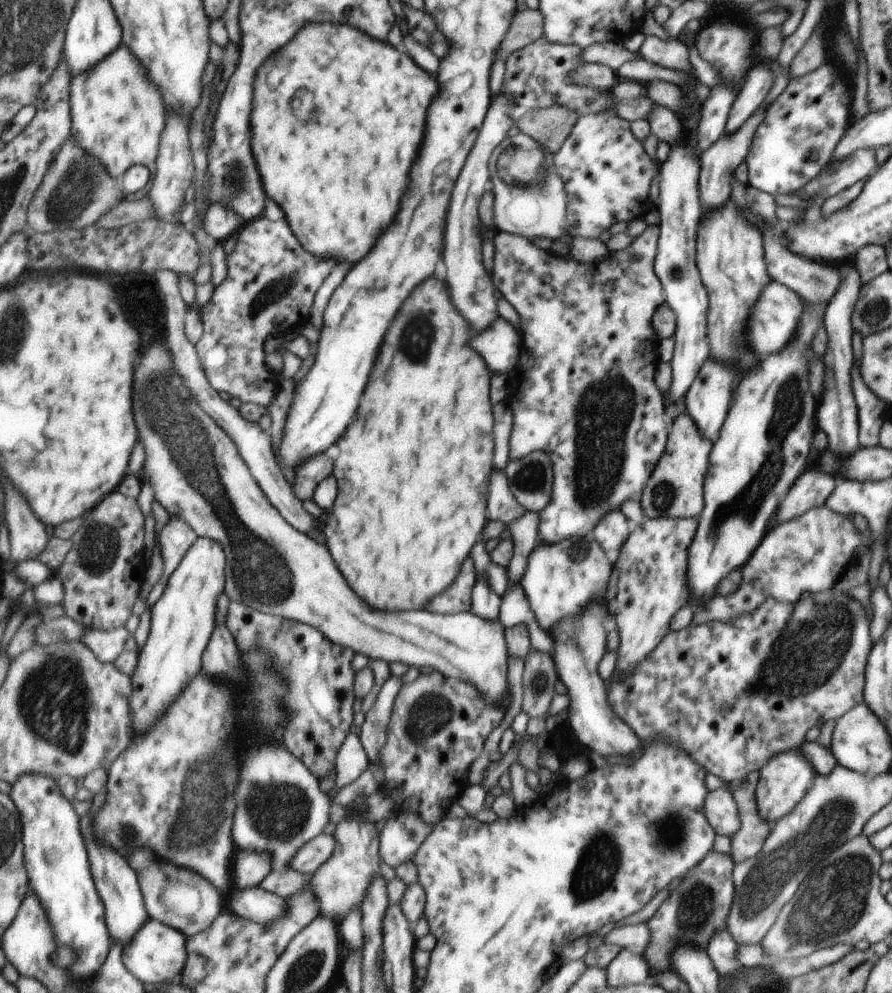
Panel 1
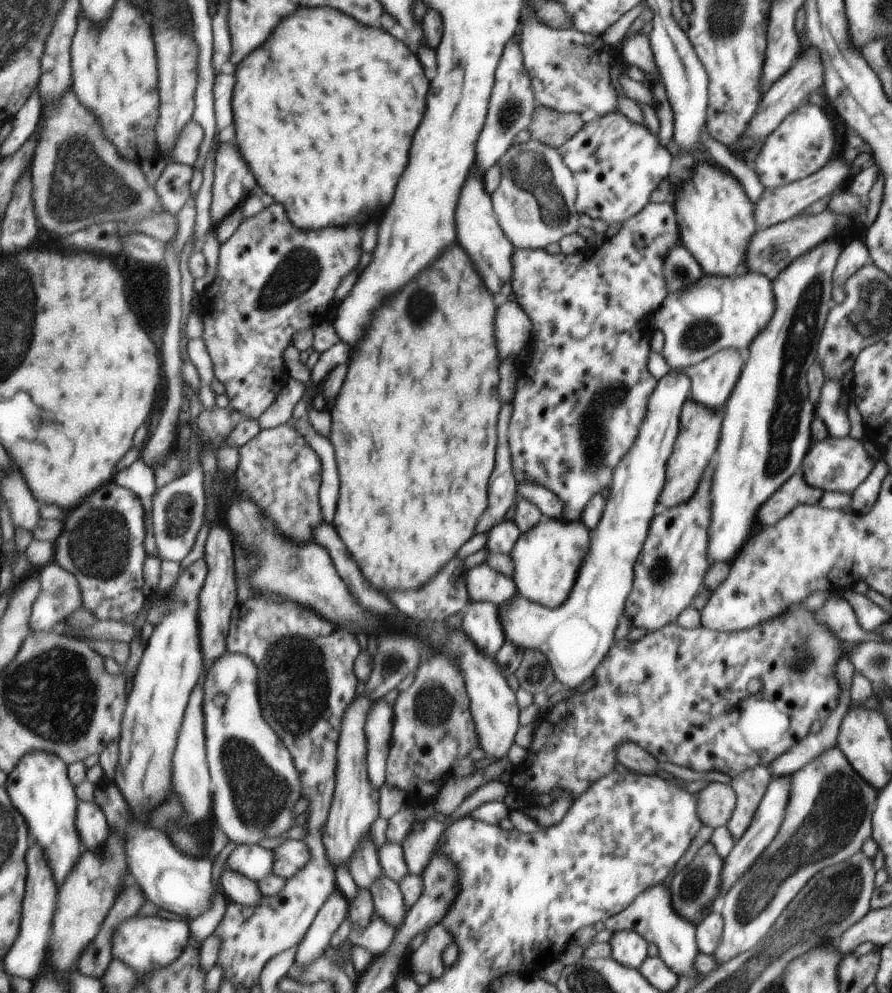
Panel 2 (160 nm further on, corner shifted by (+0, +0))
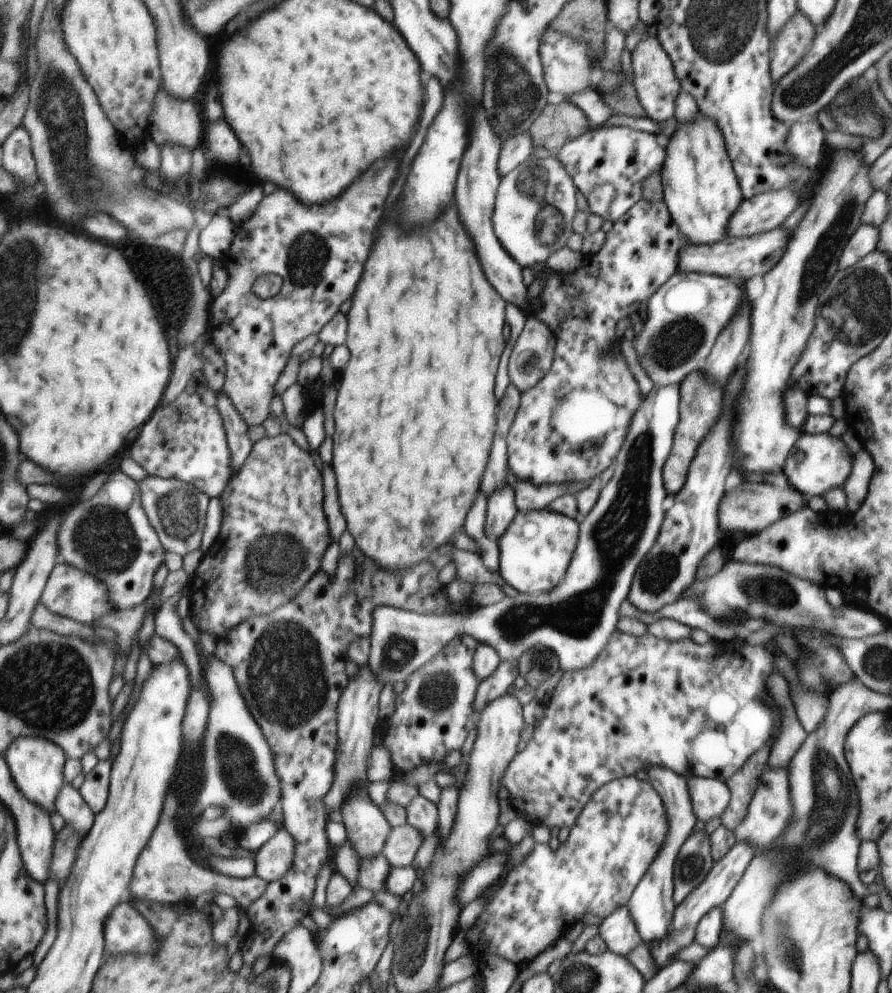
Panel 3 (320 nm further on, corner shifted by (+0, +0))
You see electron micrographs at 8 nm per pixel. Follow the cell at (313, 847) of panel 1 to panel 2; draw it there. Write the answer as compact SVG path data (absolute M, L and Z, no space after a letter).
M289 839L274 849L276 854L273 874L293 878L311 858L308 845L303 840Z

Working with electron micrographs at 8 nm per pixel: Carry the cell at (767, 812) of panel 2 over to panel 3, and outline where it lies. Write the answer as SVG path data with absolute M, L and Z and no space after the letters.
M734 843L733 846L725 853L723 858L715 862L715 866L708 872L706 878L695 888L697 892L693 892L693 896L685 898L683 902L676 904L672 912L672 919L667 927L663 938L651 941L651 946L648 948L651 958L655 963L657 971L662 969L669 961L673 959L673 954L679 952L681 948L689 946L695 940L695 932L703 914L709 908L720 907L728 899L728 896L735 890L736 885L742 881L743 874L751 862L754 849L748 843Z

